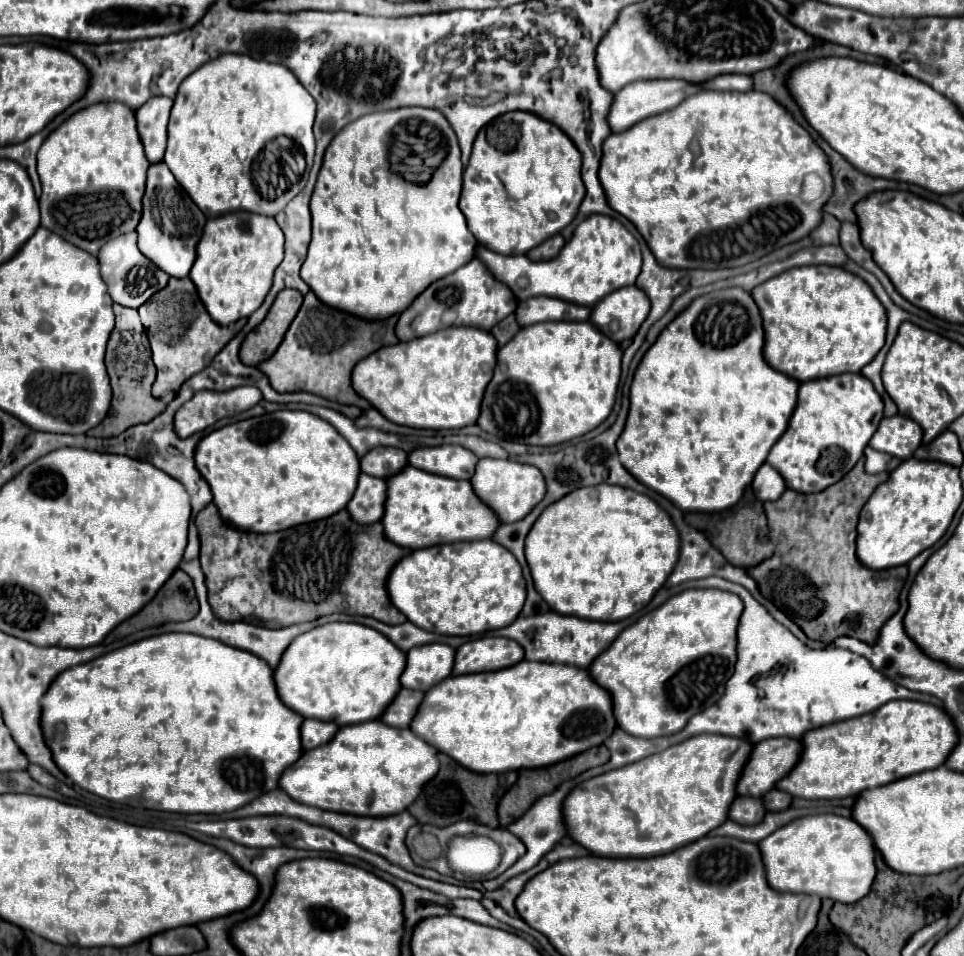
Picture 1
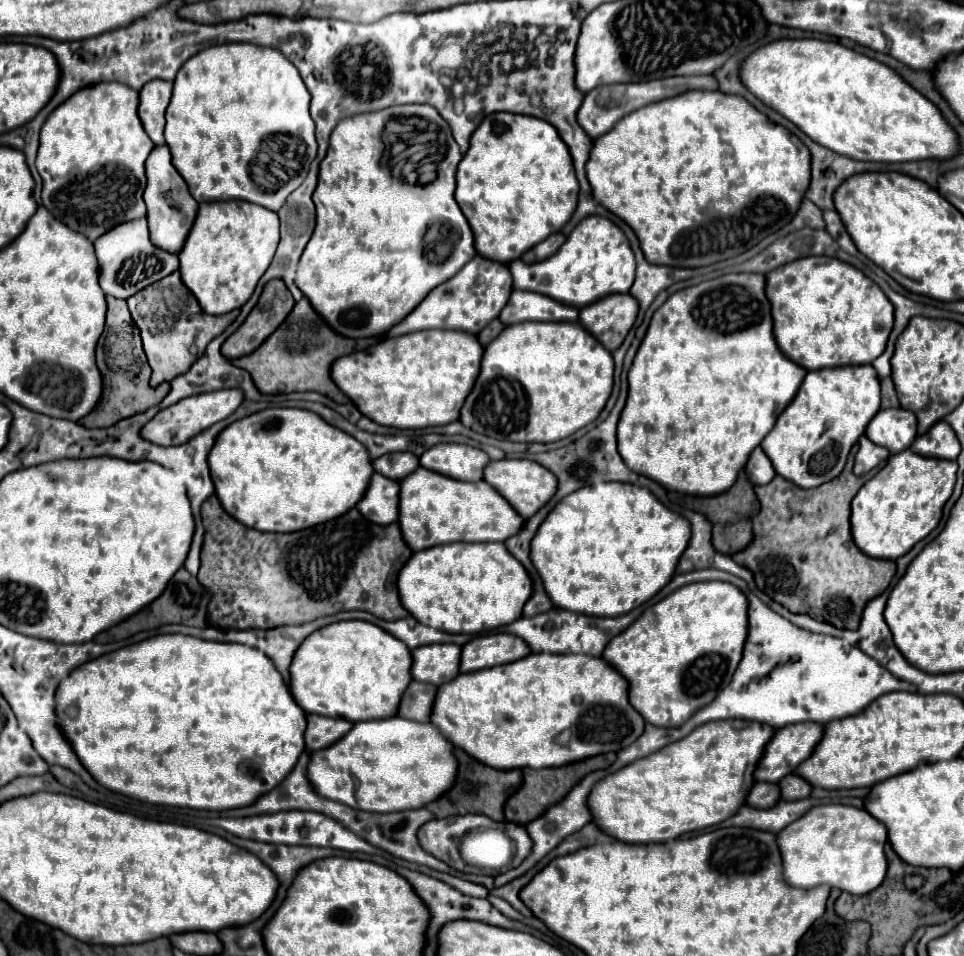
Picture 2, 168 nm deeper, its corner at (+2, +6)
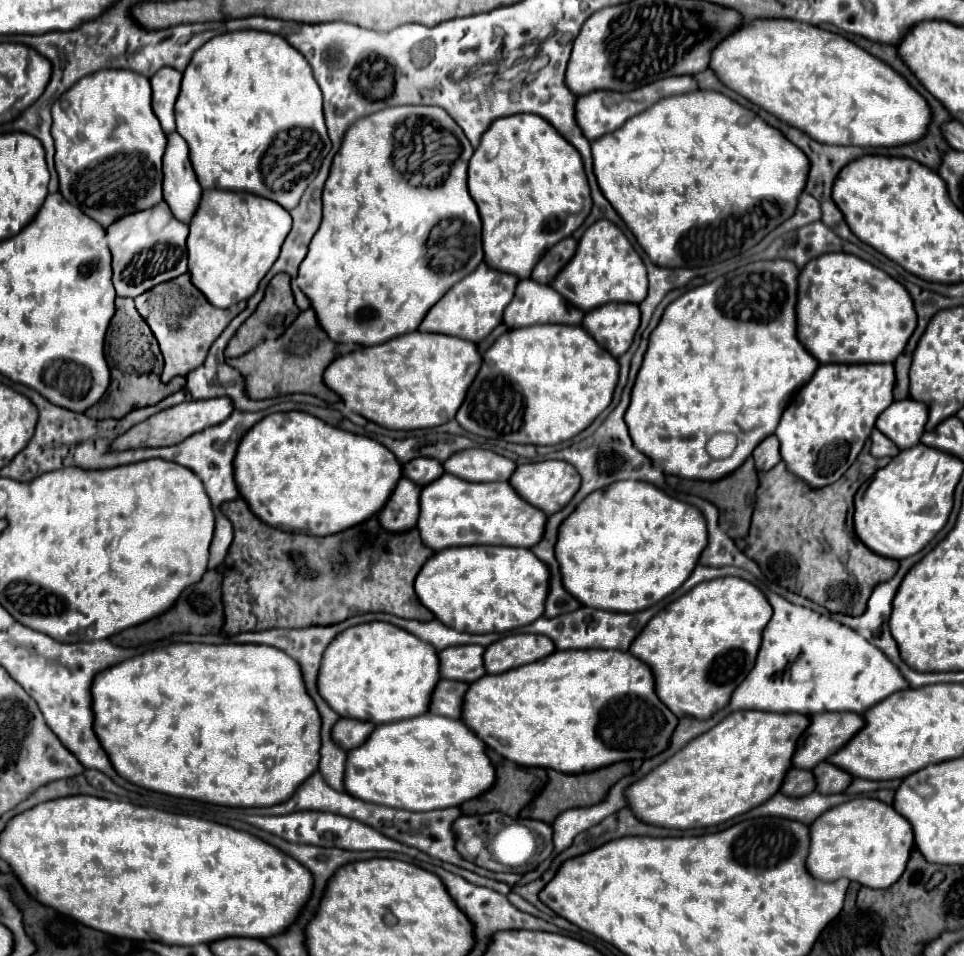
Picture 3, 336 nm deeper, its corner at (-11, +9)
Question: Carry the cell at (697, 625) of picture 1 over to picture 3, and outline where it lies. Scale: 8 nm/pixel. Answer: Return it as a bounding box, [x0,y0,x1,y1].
[629,580,771,720]

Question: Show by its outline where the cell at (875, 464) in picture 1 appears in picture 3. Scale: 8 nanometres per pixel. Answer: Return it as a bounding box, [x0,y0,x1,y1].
[871,428,899,458]

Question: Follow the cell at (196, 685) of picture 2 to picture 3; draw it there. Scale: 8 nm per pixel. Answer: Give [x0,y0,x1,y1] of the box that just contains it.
[91,642,321,808]

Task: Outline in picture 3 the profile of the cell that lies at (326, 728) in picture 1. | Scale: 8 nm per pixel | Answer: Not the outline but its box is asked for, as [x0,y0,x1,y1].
[331,718,373,750]

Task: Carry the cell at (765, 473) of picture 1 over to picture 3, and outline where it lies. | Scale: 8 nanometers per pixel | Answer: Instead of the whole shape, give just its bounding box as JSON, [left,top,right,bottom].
[753,436,781,472]

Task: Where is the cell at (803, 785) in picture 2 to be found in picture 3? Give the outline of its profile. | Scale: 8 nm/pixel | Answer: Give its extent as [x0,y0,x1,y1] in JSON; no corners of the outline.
[813,762,853,792]

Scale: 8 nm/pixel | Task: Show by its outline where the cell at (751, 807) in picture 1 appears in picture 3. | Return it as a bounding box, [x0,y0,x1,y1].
[781,768,815,796]

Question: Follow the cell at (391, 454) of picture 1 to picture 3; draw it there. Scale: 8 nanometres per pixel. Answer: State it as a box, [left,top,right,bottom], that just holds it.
[403,458,443,486]

